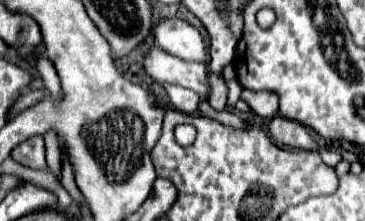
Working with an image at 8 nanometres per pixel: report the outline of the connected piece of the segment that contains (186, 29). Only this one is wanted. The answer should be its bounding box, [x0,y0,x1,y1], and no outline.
[152,19,206,61]

